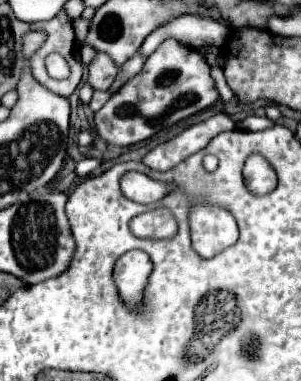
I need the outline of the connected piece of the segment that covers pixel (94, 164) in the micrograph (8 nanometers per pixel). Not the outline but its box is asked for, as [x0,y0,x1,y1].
[75,157,100,177]

